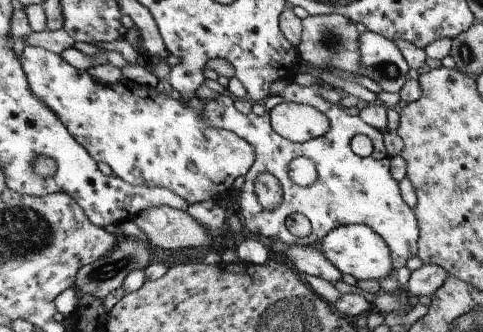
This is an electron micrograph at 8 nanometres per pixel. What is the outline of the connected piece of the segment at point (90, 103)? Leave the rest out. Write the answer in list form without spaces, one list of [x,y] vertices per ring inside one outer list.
[[[32,45],[25,47],[19,61],[26,73],[27,81],[35,97],[41,98],[58,115],[59,120],[64,123],[64,126],[70,131],[70,134],[87,150],[88,154],[96,162],[106,162],[112,169],[114,175],[131,185],[146,185],[150,188],[166,187],[173,193],[178,194],[179,197],[182,197],[189,205],[193,205],[194,203],[204,204],[204,202],[218,199],[222,200],[226,196],[232,196],[234,190],[233,182],[236,178],[243,177],[254,164],[256,158],[254,147],[249,142],[246,142],[243,137],[239,137],[236,133],[227,131],[226,129],[207,127],[202,122],[201,112],[204,108],[203,100],[197,96],[192,97],[189,103],[181,103],[178,99],[159,93],[156,89],[148,85],[141,85],[127,80],[120,80],[113,85],[104,85],[92,79],[88,71],[78,70],[71,64],[68,64],[59,54],[43,49],[42,47],[33,47]]]

